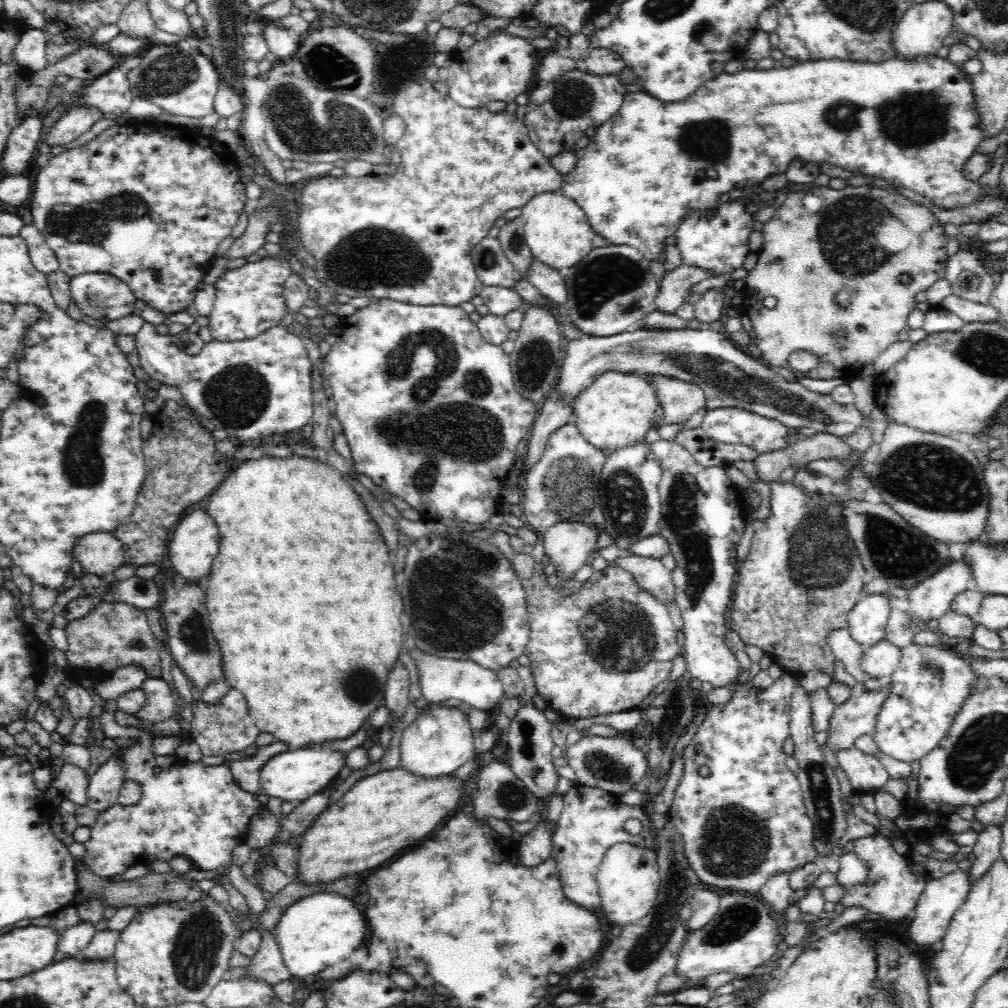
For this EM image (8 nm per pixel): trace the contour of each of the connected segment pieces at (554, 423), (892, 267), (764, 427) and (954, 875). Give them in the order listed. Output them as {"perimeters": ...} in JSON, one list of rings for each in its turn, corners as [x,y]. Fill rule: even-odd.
{"perimeters":[[[[547,398],[542,404],[544,406],[540,408],[540,414],[535,418],[528,437],[528,453],[523,459],[524,475],[540,460],[550,435],[562,425],[568,424],[568,417],[572,413],[572,401]]],[[[870,184],[847,185],[840,190],[810,185],[803,190],[789,192],[785,203],[769,222],[764,223],[760,233],[764,244],[757,252],[758,263],[748,272],[746,293],[738,301],[742,313],[752,321],[756,334],[757,344],[753,346],[753,351],[766,366],[782,366],[788,370],[792,370],[789,357],[794,352],[810,352],[818,359],[817,368],[799,376],[816,380],[842,378],[848,382],[858,376],[865,365],[873,364],[892,343],[901,340],[907,331],[908,314],[916,308],[916,295],[945,276],[949,258],[943,227],[930,210],[896,191]],[[806,192],[816,193],[822,199],[822,208],[814,214],[804,210],[802,199]],[[838,246],[842,246],[842,256],[818,256],[822,252],[838,252]],[[902,274],[910,274],[912,283],[900,283]],[[842,288],[855,291],[854,298],[844,310],[834,304],[834,294]],[[768,296],[776,298],[776,306],[772,309],[764,307],[764,298]],[[842,332],[847,335],[843,343],[840,337],[834,336]]],[[[740,407],[715,408],[706,411],[701,427],[706,431],[706,435],[718,442],[729,445],[744,444],[754,451],[758,451],[760,455],[786,448],[786,437],[789,429],[779,420],[766,418]]],[[[954,867],[952,873],[938,879],[930,878],[913,911],[914,915],[908,929],[910,939],[918,946],[930,946],[934,953],[938,952],[939,948],[942,948],[942,938],[946,934],[951,918],[964,904],[970,887],[970,870],[962,871]]]]}

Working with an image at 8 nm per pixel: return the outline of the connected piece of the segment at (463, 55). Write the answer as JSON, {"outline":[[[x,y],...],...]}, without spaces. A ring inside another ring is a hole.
{"outline":[[[495,32],[476,41],[466,51],[454,52],[445,82],[448,96],[464,108],[482,108],[495,100],[512,102],[518,94],[531,87],[530,78],[534,76],[536,63],[539,62],[538,54],[540,52],[528,39],[508,32]]]}

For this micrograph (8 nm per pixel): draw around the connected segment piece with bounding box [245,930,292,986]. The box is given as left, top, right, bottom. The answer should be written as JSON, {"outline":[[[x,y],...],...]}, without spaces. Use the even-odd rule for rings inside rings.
{"outline":[[[270,930],[261,933],[261,943],[257,948],[252,962],[246,967],[247,978],[257,978],[274,986],[278,982],[292,979],[289,968],[284,965],[284,959],[278,948],[275,935]]]}

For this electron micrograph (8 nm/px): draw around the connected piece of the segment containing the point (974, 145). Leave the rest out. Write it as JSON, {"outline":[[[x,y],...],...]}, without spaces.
{"outline":[[[922,55],[913,59],[902,57],[889,58],[882,62],[852,61],[852,60],[815,60],[797,63],[790,67],[776,65],[772,70],[742,69],[736,73],[722,73],[713,79],[707,80],[690,98],[678,100],[674,104],[666,104],[656,100],[650,93],[644,90],[628,92],[618,112],[615,112],[606,122],[597,127],[595,136],[588,144],[582,157],[577,159],[574,168],[563,175],[561,190],[566,197],[570,198],[582,208],[595,235],[606,238],[611,245],[627,245],[636,248],[648,261],[659,258],[661,249],[665,246],[667,237],[674,236],[678,224],[694,210],[706,210],[716,208],[721,203],[719,196],[728,193],[733,188],[744,187],[745,184],[760,184],[771,174],[784,174],[786,168],[796,160],[822,164],[828,162],[832,166],[840,166],[844,170],[867,176],[883,178],[895,186],[902,186],[908,190],[914,190],[916,194],[922,194],[933,205],[940,209],[952,210],[959,206],[968,206],[980,198],[980,196],[994,196],[997,199],[1006,199],[1003,196],[1004,185],[1000,184],[991,189],[982,189],[978,180],[966,179],[962,168],[968,162],[968,158],[976,153],[982,140],[986,140],[986,133],[982,131],[982,119],[976,109],[972,89],[972,75],[965,73],[956,67],[949,58],[938,55]]]}

